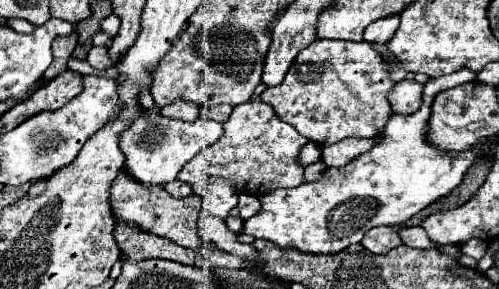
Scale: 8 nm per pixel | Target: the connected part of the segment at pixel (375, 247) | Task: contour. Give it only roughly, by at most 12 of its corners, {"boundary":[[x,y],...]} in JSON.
{"boundary":[[376,226],[360,242],[372,254],[402,244],[396,228]]}

